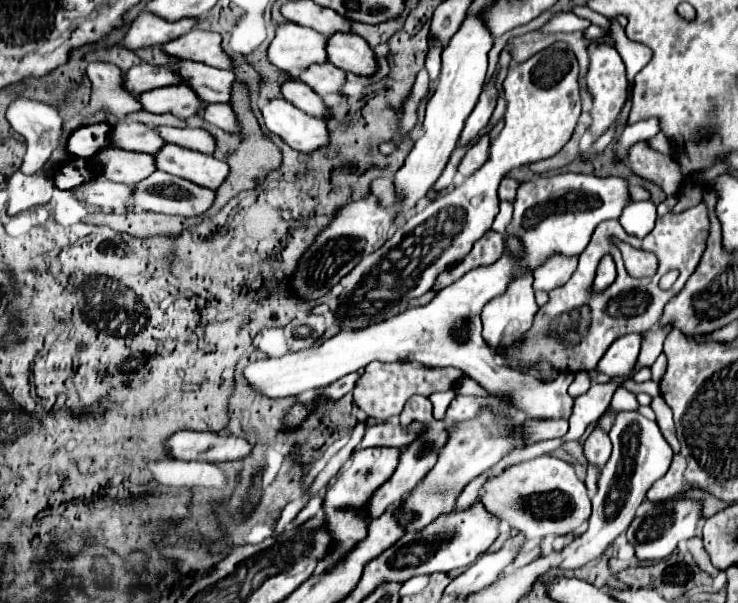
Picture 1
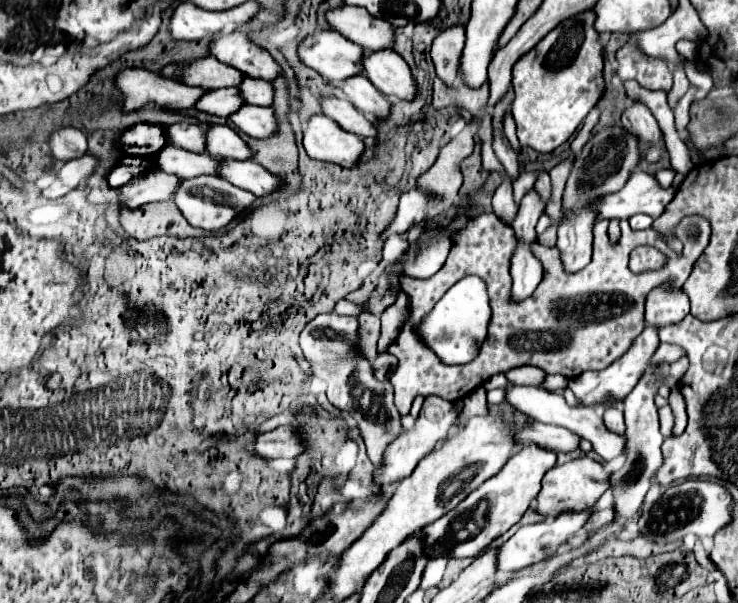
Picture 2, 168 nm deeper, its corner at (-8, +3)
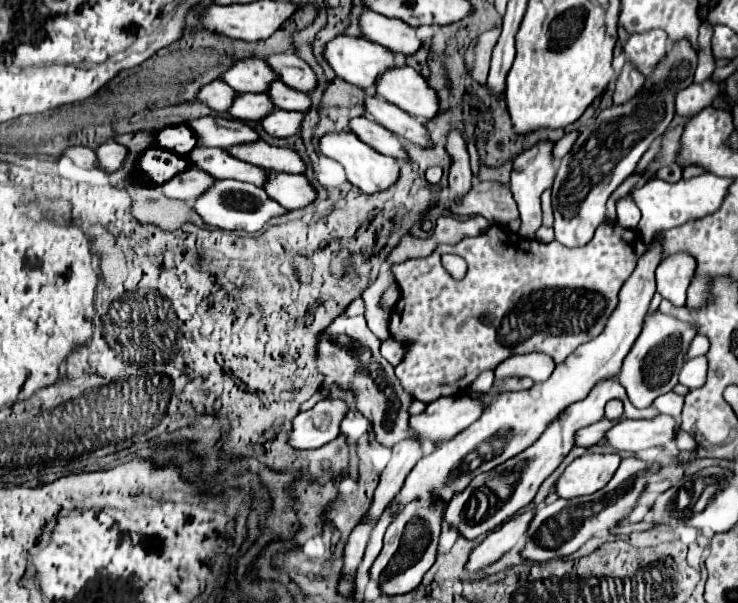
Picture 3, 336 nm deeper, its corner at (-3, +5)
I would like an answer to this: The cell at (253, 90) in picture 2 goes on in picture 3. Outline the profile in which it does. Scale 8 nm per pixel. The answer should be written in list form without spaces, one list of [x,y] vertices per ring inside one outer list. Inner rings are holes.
[[[276,81],[274,85],[270,85],[270,93],[268,95],[274,101],[274,105],[278,105],[278,109],[306,113],[312,107],[312,99],[310,99],[308,93],[292,89],[292,87],[284,85],[282,81]]]

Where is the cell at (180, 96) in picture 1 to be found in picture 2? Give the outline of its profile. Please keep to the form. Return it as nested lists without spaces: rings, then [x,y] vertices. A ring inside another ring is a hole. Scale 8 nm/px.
[[[225,87],[225,89],[205,91],[201,99],[195,103],[195,109],[217,117],[229,117],[241,105],[243,105],[243,99],[239,99],[237,87]]]

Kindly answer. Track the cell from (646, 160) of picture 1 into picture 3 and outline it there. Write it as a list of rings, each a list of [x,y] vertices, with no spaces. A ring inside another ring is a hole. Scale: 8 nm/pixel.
[[[626,61],[622,73],[614,81],[614,103],[622,105],[628,99],[632,99],[642,87],[642,83],[644,83],[644,75],[630,61]]]

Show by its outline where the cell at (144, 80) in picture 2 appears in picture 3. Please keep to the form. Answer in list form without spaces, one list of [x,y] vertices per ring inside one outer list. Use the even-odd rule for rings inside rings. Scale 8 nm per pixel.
[[[212,81],[206,87],[202,87],[198,93],[198,101],[208,103],[208,107],[218,113],[226,113],[234,103],[234,99],[236,99],[236,91],[224,81]]]

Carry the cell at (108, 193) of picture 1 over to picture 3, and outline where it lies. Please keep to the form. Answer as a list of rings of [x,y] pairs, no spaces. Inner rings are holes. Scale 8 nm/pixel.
[[[186,169],[186,173],[180,173],[178,177],[172,177],[170,183],[160,185],[160,191],[166,197],[176,197],[182,201],[194,201],[198,199],[202,193],[206,193],[206,189],[210,189],[214,185],[214,177],[210,173],[204,173],[202,169]]]

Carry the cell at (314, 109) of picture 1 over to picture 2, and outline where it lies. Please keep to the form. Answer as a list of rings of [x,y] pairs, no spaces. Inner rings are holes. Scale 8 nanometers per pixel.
[[[321,97],[321,111],[323,115],[331,117],[333,121],[337,121],[345,131],[351,131],[359,137],[367,137],[367,135],[375,135],[375,127],[373,123],[361,115],[359,111],[355,111],[355,107],[351,107],[351,103],[347,99],[339,99],[339,97]]]

